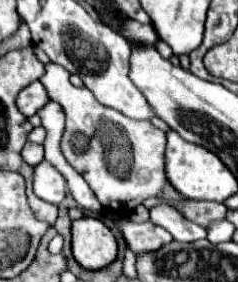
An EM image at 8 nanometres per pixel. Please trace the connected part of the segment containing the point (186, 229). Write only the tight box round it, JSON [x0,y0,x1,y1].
[150,206,206,242]

